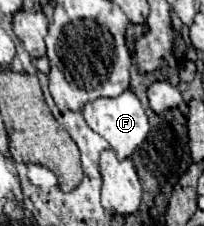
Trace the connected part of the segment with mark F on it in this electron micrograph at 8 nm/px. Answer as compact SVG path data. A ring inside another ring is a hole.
M126 90L118 98L98 98L94 102L88 102L84 106L82 114L84 114L86 124L112 146L112 150L116 152L116 156L120 160L132 156L132 152L146 140L148 130L150 130L150 124L148 116L144 112L144 106L140 104L138 96L132 90Z

